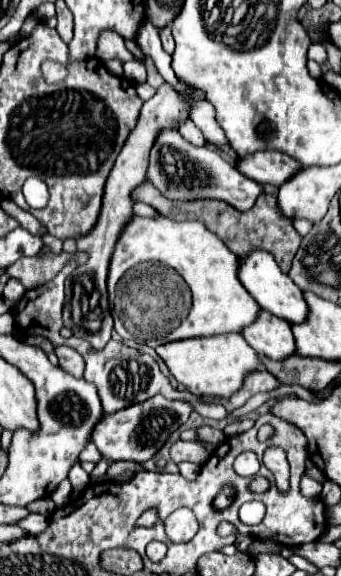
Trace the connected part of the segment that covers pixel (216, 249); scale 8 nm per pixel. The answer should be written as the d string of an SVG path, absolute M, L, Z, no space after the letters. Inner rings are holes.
M134 215L130 225L124 229L120 243L116 245L116 251L110 261L108 289L114 289L112 311L116 313L122 327L130 333L132 339L138 339L154 349L164 343L172 343L180 339L240 333L244 327L252 325L258 319L260 305L242 285L238 277L238 269L240 269L238 257L200 221L176 223L164 215L156 219L144 219ZM184 285L188 285L190 289L192 295L190 303L186 299Z

